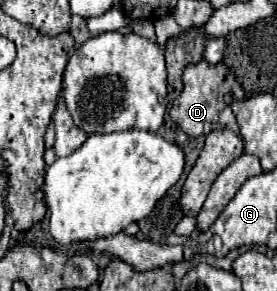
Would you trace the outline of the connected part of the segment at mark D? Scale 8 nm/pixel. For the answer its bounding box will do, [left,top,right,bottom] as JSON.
[170,61,244,137]

